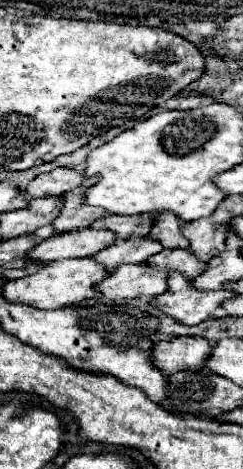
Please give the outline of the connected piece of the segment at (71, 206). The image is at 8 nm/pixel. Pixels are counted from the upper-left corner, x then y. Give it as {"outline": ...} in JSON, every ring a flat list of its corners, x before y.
{"outline":[[76,187,76,191,68,191,68,195,64,195,64,205,62,205,58,217,52,221,54,233,68,233,68,231,76,231,76,229,86,229,92,225,92,221,106,215,98,207,82,205,84,193,86,193,84,187]]}

